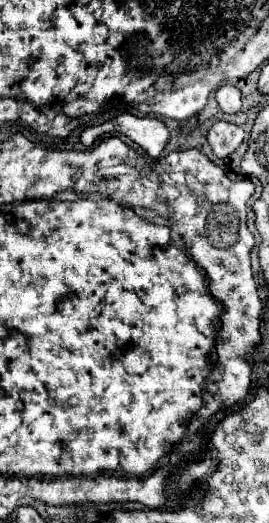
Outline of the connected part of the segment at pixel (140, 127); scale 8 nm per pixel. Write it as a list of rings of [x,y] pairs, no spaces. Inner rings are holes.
[[[122,113],[112,121],[106,121],[98,127],[86,127],[80,135],[82,145],[90,147],[102,135],[126,135],[134,143],[138,143],[152,159],[158,159],[170,139],[168,127],[156,117],[136,117],[130,113]]]

